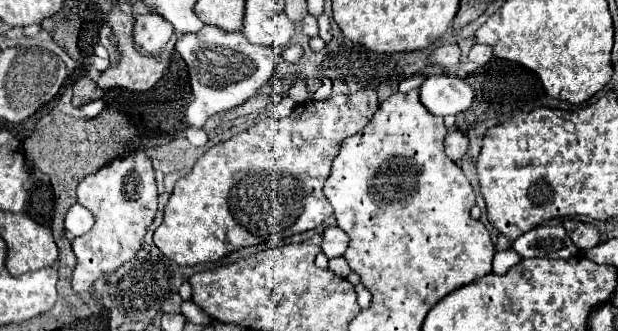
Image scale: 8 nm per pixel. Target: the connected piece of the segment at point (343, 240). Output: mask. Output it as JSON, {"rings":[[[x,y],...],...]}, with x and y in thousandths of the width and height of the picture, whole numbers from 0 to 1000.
{"rings":[[[532,683],[523,701],[523,737],[519,755],[529,779],[545,779],[555,773],[565,737],[565,713],[549,689],[549,683]]]}

